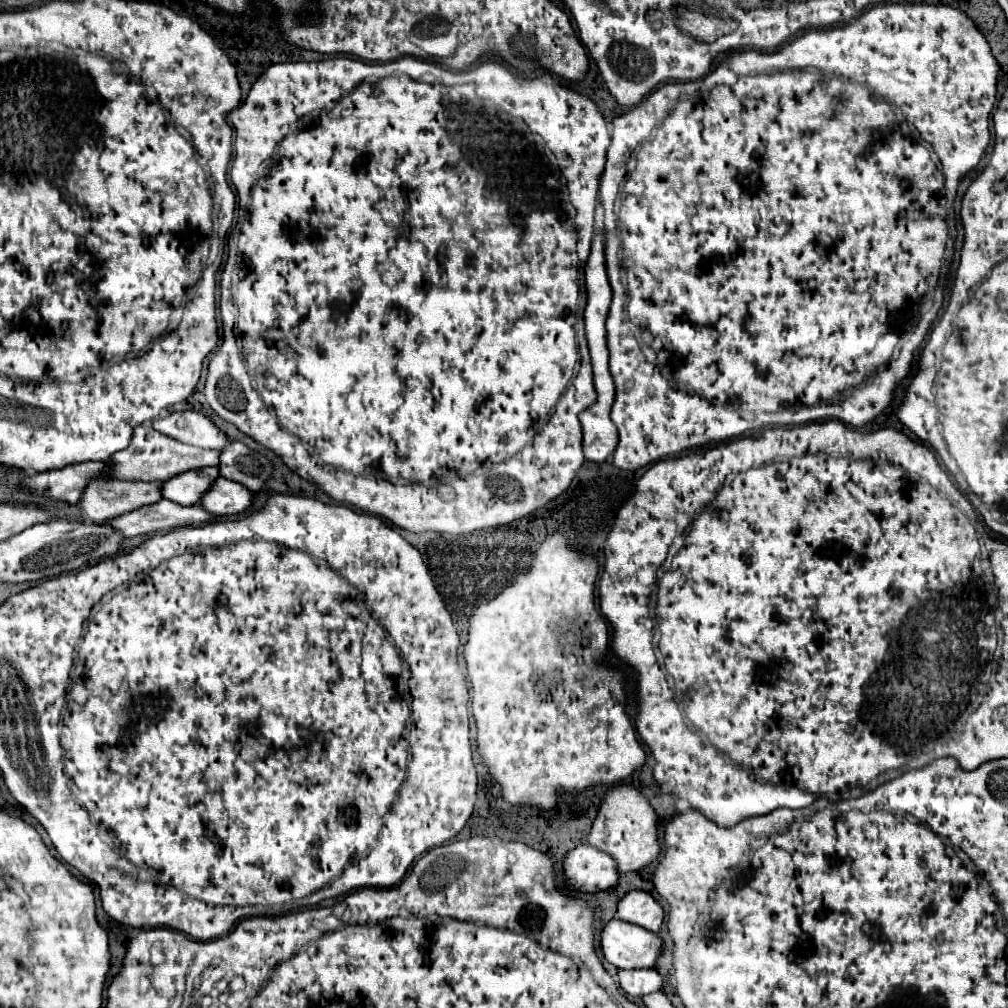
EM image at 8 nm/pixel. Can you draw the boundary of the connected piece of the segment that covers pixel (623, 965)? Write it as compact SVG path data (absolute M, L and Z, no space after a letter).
M612 919L602 931L602 951L618 969L652 969L664 953L664 941L638 925Z

